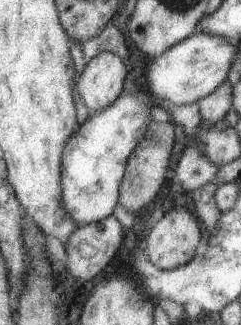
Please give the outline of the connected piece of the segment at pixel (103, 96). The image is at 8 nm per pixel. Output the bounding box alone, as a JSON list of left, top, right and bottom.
[75,52,126,111]

